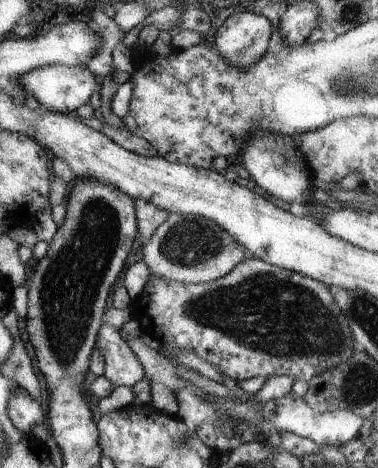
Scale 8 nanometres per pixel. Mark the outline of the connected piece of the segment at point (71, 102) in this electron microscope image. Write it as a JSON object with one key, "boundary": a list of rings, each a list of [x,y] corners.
{"boundary":[[[63,64],[35,68],[18,79],[24,91],[35,96],[35,100],[39,102],[40,106],[42,105],[47,110],[53,110],[53,112],[60,114],[75,115],[78,108],[90,104],[95,89],[101,86],[98,84],[99,78],[94,76],[89,68],[85,66],[69,67]]]}

